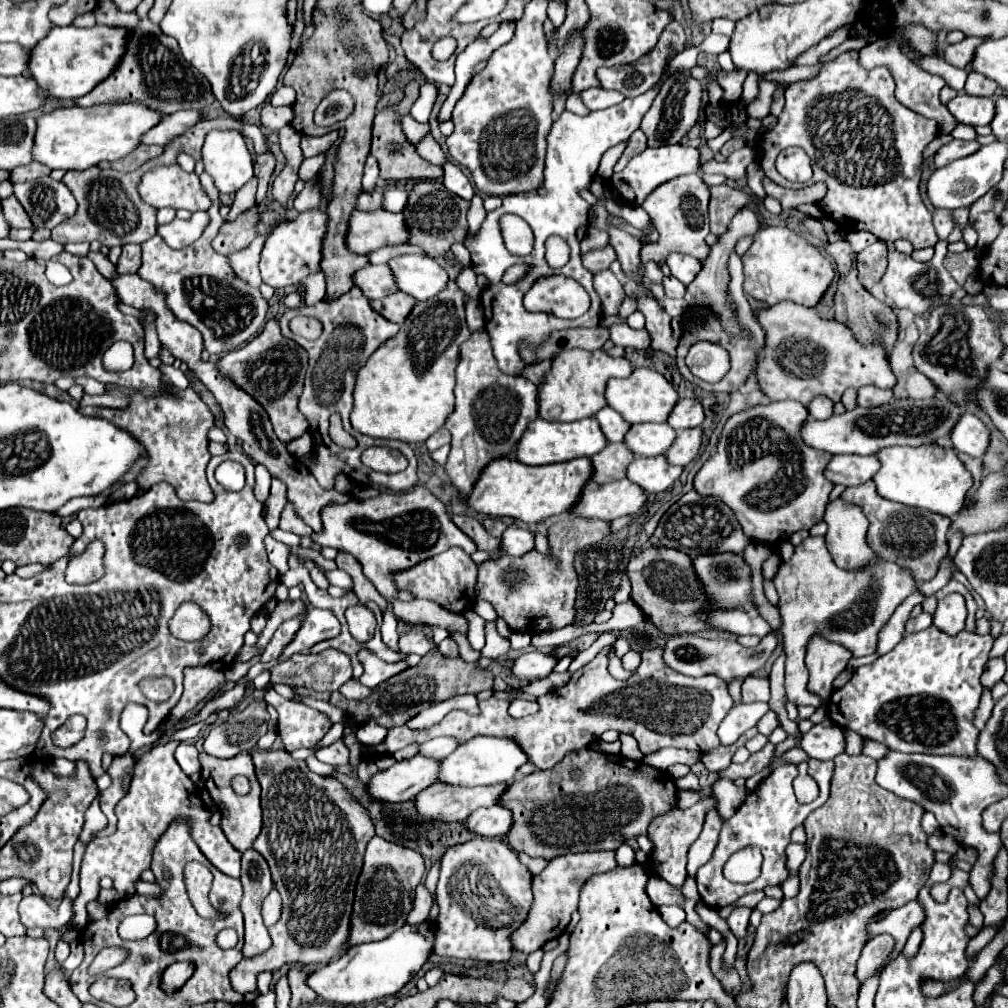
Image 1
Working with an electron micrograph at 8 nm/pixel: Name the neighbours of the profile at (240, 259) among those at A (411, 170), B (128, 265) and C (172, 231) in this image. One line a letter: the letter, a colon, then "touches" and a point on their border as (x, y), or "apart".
A: apart
B: apart
C: apart

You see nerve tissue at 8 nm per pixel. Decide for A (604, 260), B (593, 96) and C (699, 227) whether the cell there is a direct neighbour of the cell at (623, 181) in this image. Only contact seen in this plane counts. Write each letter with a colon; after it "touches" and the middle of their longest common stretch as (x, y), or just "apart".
A: apart
B: apart
C: touches (666, 181)

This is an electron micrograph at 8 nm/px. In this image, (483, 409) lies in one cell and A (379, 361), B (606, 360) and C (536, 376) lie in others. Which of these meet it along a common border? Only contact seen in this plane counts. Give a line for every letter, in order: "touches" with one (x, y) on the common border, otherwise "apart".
A: touches (458, 359)
B: touches (537, 402)
C: touches (530, 381)

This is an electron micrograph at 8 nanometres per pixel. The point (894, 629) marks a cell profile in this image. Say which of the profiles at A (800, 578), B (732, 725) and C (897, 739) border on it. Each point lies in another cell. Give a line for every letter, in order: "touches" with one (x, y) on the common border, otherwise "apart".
A: touches (889, 618)
B: apart
C: touches (893, 648)

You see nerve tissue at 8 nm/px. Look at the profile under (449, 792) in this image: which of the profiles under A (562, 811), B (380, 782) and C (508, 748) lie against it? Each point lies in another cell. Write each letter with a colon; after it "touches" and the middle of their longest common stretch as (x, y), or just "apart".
A: touches (503, 792)
B: touches (425, 789)
C: touches (473, 786)

